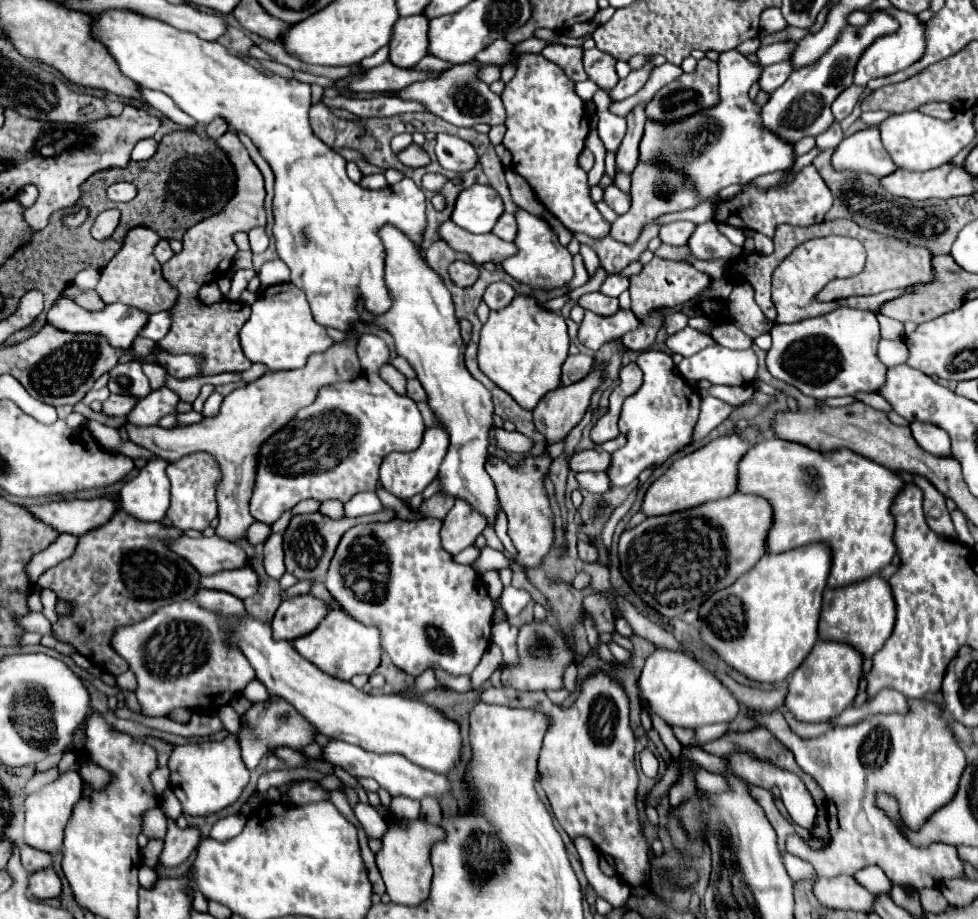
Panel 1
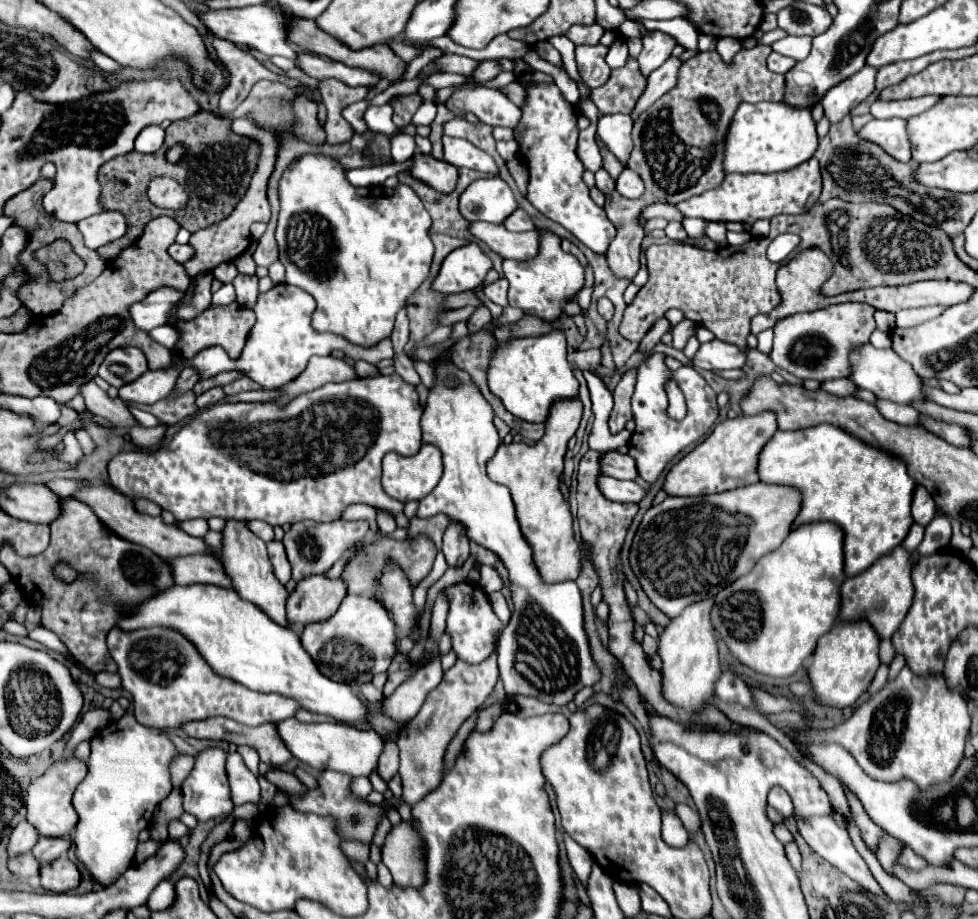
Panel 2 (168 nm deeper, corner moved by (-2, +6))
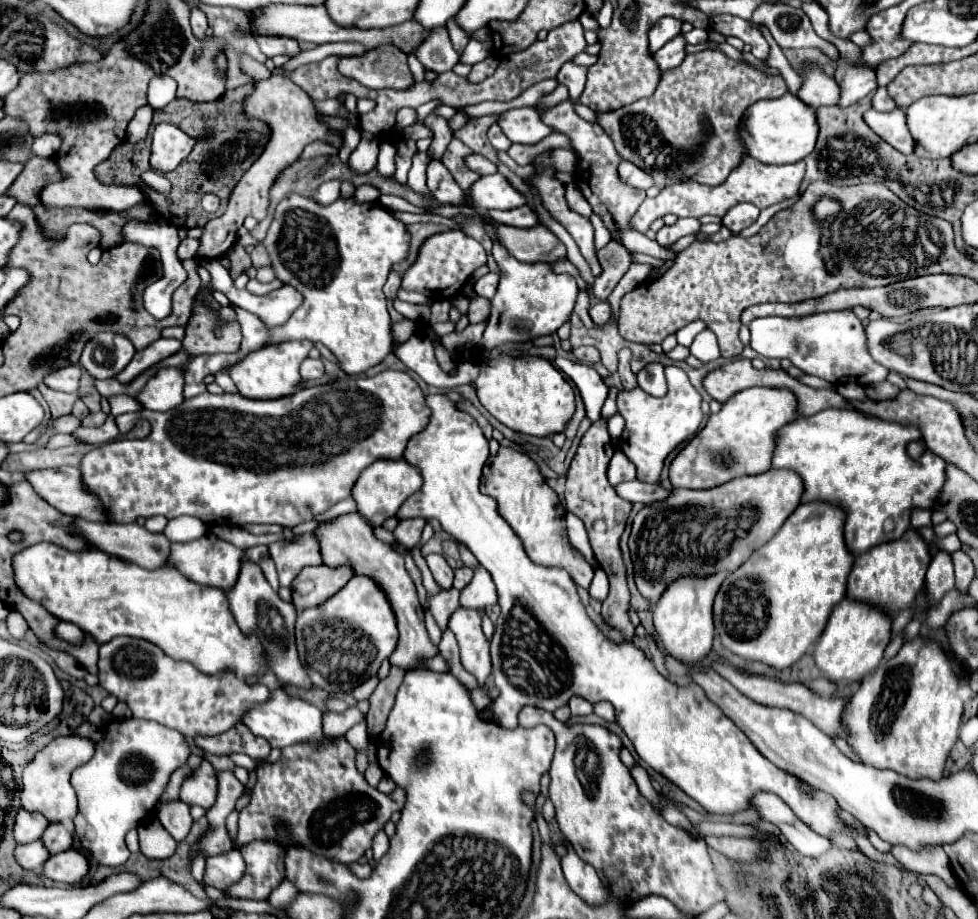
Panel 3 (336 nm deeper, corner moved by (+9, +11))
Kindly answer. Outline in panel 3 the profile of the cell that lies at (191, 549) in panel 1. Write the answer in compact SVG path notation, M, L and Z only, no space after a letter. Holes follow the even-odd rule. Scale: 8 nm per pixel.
M77 467L27 471L25 481L43 501L65 515L89 521L109 521L105 519L105 513L101 513L103 509L97 497L87 493L81 485L81 473Z

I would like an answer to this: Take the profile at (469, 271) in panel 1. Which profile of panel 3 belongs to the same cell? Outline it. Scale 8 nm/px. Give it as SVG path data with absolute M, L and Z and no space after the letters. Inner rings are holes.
M443 231L427 237L419 249L415 263L405 271L401 287L407 291L425 293L429 299L447 299L453 293L461 291L463 283L471 277L471 273L487 263L485 249L479 241L465 235L463 231Z

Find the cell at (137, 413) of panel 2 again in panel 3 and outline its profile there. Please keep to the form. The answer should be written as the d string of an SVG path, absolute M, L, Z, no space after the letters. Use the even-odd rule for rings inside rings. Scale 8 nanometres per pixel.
M82 367L82 377L79 387L79 397L88 407L90 412L99 412L101 411L101 405L99 400L99 394L95 390L93 385L93 377Z

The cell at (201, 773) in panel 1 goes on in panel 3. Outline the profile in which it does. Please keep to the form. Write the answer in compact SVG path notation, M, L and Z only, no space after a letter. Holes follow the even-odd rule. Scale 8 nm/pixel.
M203 761L199 769L193 771L193 777L181 785L181 801L187 805L199 805L203 809L213 807L217 797L217 777L209 761Z

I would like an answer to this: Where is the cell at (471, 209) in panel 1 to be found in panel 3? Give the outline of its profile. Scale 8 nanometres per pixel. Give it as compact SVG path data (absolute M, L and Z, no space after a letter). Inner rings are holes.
M501 173L481 177L467 193L469 207L483 209L513 209L525 205L525 201L525 195L513 189L513 185L509 185Z

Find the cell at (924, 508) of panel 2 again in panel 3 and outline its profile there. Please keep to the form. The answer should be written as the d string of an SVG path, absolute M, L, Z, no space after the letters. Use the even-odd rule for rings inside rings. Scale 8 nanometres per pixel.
M915 509L911 515L911 527L921 529L921 527L931 527L931 511Z

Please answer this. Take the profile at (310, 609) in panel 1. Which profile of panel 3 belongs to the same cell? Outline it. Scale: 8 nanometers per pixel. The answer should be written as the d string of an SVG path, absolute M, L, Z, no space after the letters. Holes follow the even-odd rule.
M327 565L305 567L293 585L293 605L297 609L321 605L331 595L335 595L341 587L345 587L353 575L355 575L355 571L351 567L345 567L345 565L339 565L339 567L327 567ZM305 581L311 581L309 591L307 589L303 591Z

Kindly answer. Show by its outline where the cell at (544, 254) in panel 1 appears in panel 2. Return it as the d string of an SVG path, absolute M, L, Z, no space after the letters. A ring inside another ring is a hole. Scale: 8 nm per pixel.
M538 230L540 250L530 260L504 260L504 276L510 282L508 302L510 306L522 308L526 314L540 316L548 322L556 320L562 312L562 302L572 298L584 286L584 268L574 254L568 254L560 246L560 238L550 230Z

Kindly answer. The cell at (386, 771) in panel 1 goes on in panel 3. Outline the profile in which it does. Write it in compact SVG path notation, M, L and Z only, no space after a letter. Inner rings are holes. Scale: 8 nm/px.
M283 689L271 691L273 697L265 701L265 705L251 705L249 711L241 715L241 723L249 727L249 731L257 737L263 737L271 743L271 747L285 749L289 745L309 741L309 743L319 743L321 739L327 739L321 729L321 709L299 699L299 697L289 697Z

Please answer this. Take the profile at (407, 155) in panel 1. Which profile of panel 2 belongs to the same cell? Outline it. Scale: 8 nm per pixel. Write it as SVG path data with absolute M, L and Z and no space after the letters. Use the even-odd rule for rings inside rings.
M416 152L412 158L412 168L410 174L422 182L426 182L428 186L432 186L438 192L452 192L456 186L456 178L458 178L458 168L444 162L444 160L436 160L428 154Z

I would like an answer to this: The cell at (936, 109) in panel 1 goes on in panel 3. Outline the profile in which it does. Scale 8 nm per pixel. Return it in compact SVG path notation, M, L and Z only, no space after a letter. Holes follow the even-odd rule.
M879 87L873 95L873 107L879 111L893 111L897 105L895 101L887 95L887 87Z

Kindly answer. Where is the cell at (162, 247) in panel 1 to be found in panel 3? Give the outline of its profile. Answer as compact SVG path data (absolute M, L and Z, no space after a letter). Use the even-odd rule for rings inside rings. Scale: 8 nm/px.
M187 237L185 241L181 241L181 245L179 245L179 249L177 249L177 257L179 257L181 261L185 261L185 259L195 259L195 261L199 261L197 249L199 249L199 239Z

